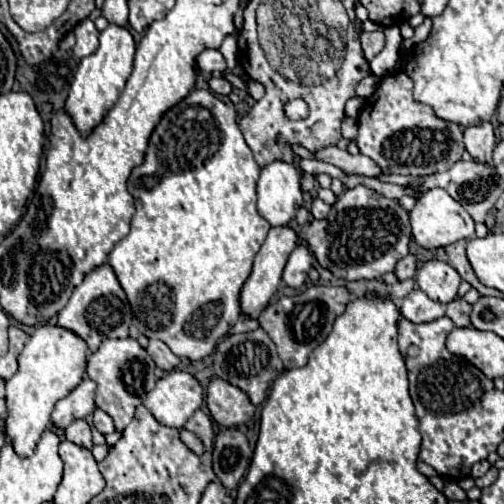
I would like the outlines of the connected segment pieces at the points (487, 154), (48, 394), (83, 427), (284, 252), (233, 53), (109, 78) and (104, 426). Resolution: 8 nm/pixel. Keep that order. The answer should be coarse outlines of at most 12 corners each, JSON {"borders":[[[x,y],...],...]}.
{"borders":[[[492,124],[464,130],[464,144],[478,164],[492,158],[496,136]],[[38,326],[6,382],[4,434],[30,456],[86,372],[82,338]],[[74,420],[66,428],[66,438],[92,450],[90,426],[86,420]],[[290,226],[270,228],[240,290],[240,312],[258,314],[276,296],[296,246]],[[228,34],[218,48],[228,72],[238,64],[236,36]],[[110,24],[82,58],[64,110],[84,138],[118,102],[134,38]],[[94,410],[92,424],[102,434],[114,432],[112,418],[102,412]]]}

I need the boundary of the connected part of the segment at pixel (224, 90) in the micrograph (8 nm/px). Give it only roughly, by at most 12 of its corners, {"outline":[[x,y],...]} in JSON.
{"outline":[[210,78],[214,94],[228,96],[232,84],[226,78]]}

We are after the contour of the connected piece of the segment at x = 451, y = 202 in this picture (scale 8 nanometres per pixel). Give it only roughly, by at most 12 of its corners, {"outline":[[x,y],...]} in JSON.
{"outline":[[442,188],[410,210],[414,242],[444,248],[474,236],[474,220]]}

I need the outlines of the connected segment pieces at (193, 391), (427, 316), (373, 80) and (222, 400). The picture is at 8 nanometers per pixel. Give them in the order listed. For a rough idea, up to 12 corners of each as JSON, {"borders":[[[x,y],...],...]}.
{"borders":[[[172,370],[144,406],[162,426],[182,428],[200,408],[198,380]],[[420,288],[404,296],[400,312],[414,324],[442,318],[444,306]],[[373,74],[364,78],[358,88],[356,96],[368,98],[380,79]],[[222,378],[206,388],[206,406],[220,426],[254,416],[248,396]]]}

